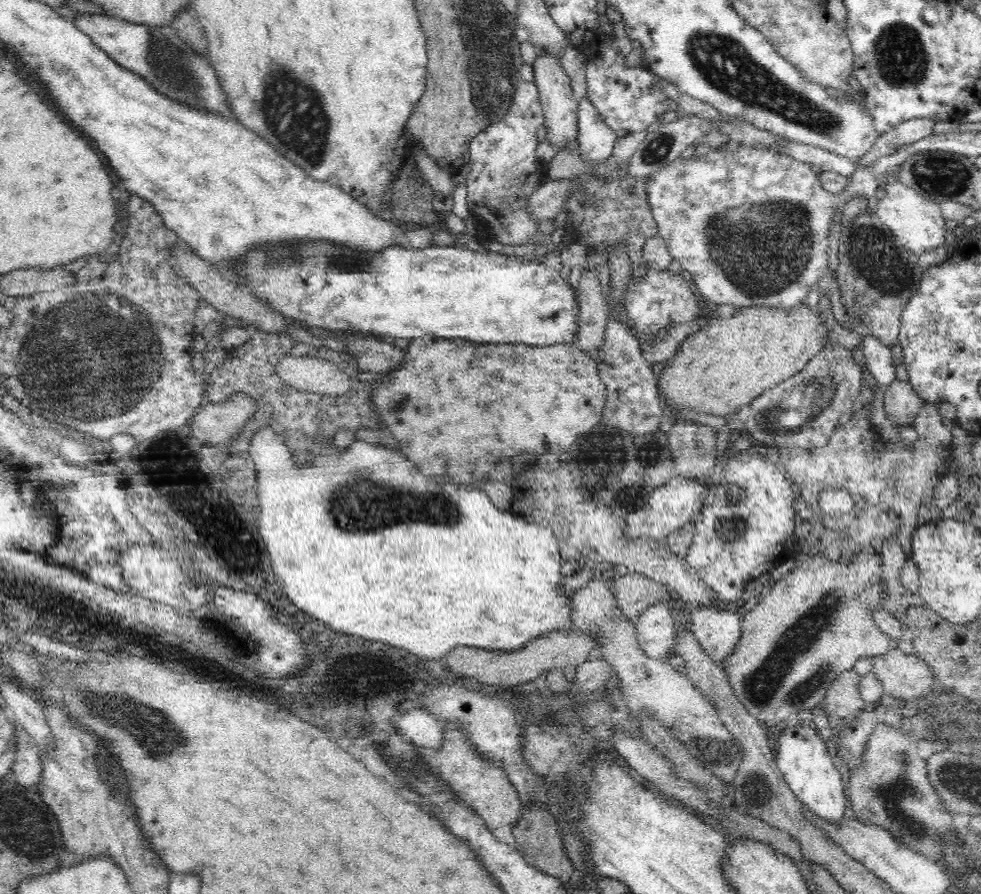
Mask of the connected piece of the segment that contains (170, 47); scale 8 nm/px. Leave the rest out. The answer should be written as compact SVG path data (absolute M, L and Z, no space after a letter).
M88 13L80 14L76 24L112 61L132 73L139 74L156 92L188 108L232 118L229 101L208 58L192 50L171 25L144 26L120 18Z

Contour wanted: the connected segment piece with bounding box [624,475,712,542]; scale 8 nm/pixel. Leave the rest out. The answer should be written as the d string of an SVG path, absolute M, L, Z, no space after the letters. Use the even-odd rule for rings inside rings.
M675 476L664 486L655 488L648 499L646 508L626 516L626 537L628 539L642 539L648 537L650 539L664 541L671 533L678 531L680 527L687 522L692 521L692 516L703 508L703 504L708 504L712 499L712 493L705 482L696 482L695 480L687 480L681 476Z

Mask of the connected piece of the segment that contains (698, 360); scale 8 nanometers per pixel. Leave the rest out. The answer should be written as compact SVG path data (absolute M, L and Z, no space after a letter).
M804 302L796 304L792 310L767 306L740 307L732 318L718 318L684 339L657 380L659 397L672 417L679 415L676 408L723 417L746 410L762 392L798 374L813 356L822 351L828 337L827 330L827 324L820 318L817 309L806 307Z

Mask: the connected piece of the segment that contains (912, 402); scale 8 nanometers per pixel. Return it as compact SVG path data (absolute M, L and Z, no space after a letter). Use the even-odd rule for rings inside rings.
M896 379L885 388L886 415L895 426L912 427L917 412L924 403L925 401L918 396L910 381Z

